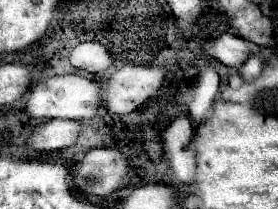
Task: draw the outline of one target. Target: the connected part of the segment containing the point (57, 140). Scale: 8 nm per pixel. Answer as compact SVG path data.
M54 118L38 128L34 128L28 146L36 150L62 150L72 146L82 132L82 124L76 120Z

